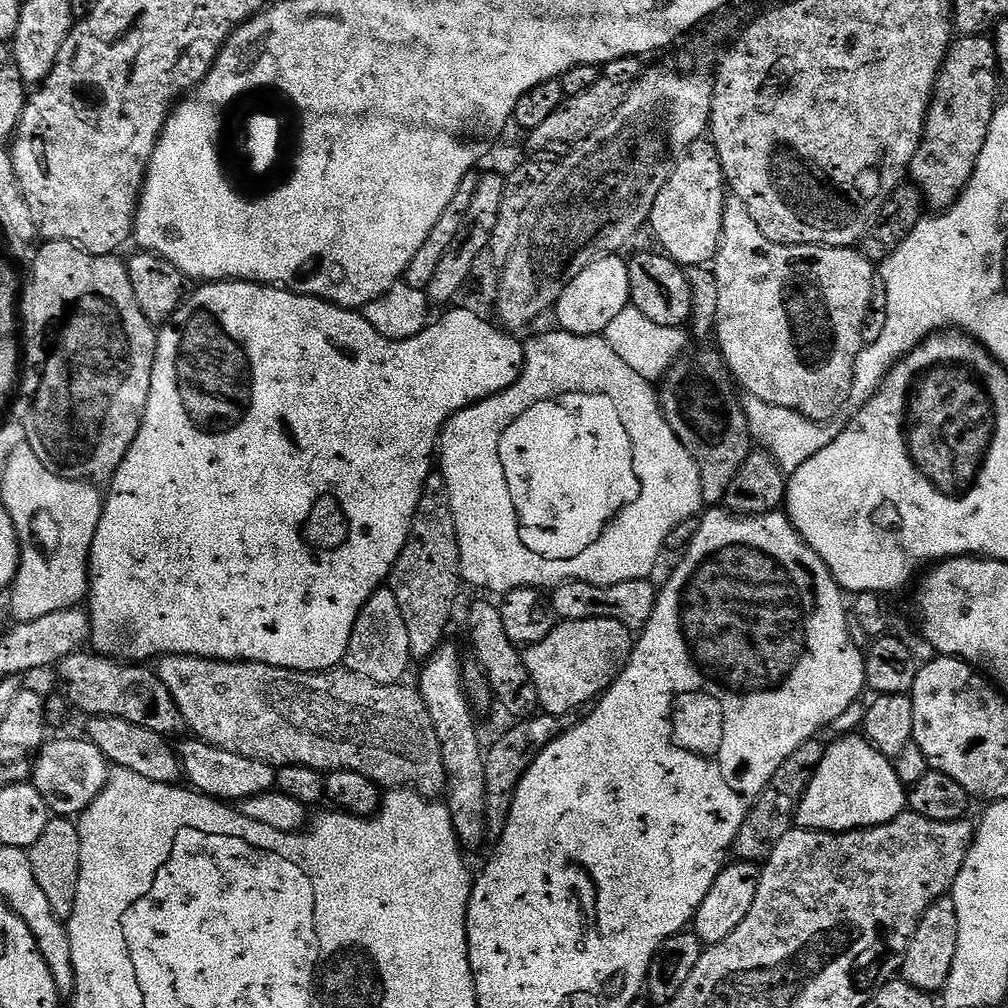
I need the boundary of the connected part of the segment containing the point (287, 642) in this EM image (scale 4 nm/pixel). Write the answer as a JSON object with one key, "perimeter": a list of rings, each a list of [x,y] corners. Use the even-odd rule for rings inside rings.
{"perimeter":[[[233,278],[233,279],[230,279],[230,280],[218,280],[218,281],[215,281],[215,282],[204,282],[204,283],[201,283],[201,284],[204,284],[204,285],[202,285],[202,286],[201,286],[201,288],[196,288],[196,289],[194,289],[194,290],[193,290],[193,292],[192,292],[192,289],[191,289],[191,291],[189,291],[189,292],[188,292],[188,293],[187,293],[187,295],[185,295],[185,297],[184,297],[184,299],[183,299],[183,301],[182,301],[182,303],[181,303],[181,305],[180,305],[180,307],[179,307],[179,308],[177,308],[177,309],[176,309],[176,311],[175,311],[175,312],[173,312],[173,313],[172,313],[172,315],[171,315],[171,316],[169,316],[169,317],[168,317],[168,319],[167,319],[167,321],[166,321],[166,323],[165,323],[165,324],[164,324],[164,325],[163,325],[163,327],[161,327],[161,328],[164,328],[164,327],[165,327],[165,328],[164,328],[164,329],[162,329],[162,330],[161,330],[161,332],[160,332],[160,337],[158,337],[158,338],[157,338],[157,340],[156,340],[156,344],[155,344],[155,343],[154,343],[154,351],[155,351],[155,360],[154,360],[154,362],[153,362],[153,374],[152,374],[152,381],[151,381],[151,382],[150,382],[150,394],[149,394],[149,400],[148,400],[148,401],[147,401],[147,402],[146,402],[146,408],[145,408],[145,414],[144,414],[144,420],[143,420],[143,421],[142,421],[142,423],[141,423],[141,428],[140,428],[140,429],[139,429],[139,430],[138,430],[138,434],[137,434],[137,437],[136,437],[136,438],[134,438],[134,442],[133,442],[133,444],[132,444],[132,445],[131,445],[131,446],[130,446],[130,448],[129,448],[129,452],[128,452],[128,453],[127,453],[127,454],[126,454],[126,458],[125,458],[125,459],[124,459],[124,461],[123,461],[123,462],[122,462],[122,463],[120,463],[120,464],[119,464],[119,465],[118,465],[118,467],[117,467],[117,468],[116,468],[116,471],[115,471],[115,473],[114,473],[114,475],[113,475],[113,476],[112,476],[112,477],[111,477],[111,480],[112,480],[112,479],[113,479],[113,480],[112,480],[112,489],[110,489],[110,490],[109,490],[109,492],[106,492],[106,499],[105,499],[105,500],[104,500],[104,513],[103,513],[103,514],[102,514],[102,518],[101,518],[101,519],[100,519],[100,521],[99,521],[99,522],[98,522],[98,530],[97,530],[97,531],[96,531],[96,533],[95,533],[95,534],[94,534],[94,542],[93,542],[93,543],[92,543],[92,559],[91,559],[91,561],[90,561],[90,591],[89,591],[89,593],[88,593],[88,595],[87,595],[87,597],[86,597],[86,609],[87,609],[87,611],[88,611],[88,615],[89,615],[89,616],[90,616],[90,617],[91,617],[91,637],[90,637],[90,640],[91,640],[91,643],[93,643],[93,642],[94,642],[94,643],[96,643],[96,644],[97,644],[97,646],[96,646],[96,645],[95,645],[95,647],[96,647],[96,648],[97,648],[97,649],[99,649],[99,651],[100,651],[100,652],[101,652],[101,653],[104,653],[104,654],[105,654],[105,655],[106,655],[106,656],[108,656],[108,657],[111,657],[111,658],[132,658],[132,657],[128,657],[128,656],[148,656],[148,655],[150,655],[150,654],[151,654],[151,652],[156,652],[156,653],[155,653],[155,654],[158,654],[158,653],[161,653],[161,652],[183,652],[183,653],[186,653],[186,654],[199,654],[199,655],[201,655],[201,656],[207,656],[207,657],[209,657],[209,658],[219,658],[219,659],[221,659],[221,660],[239,660],[239,659],[242,659],[242,660],[259,660],[259,659],[261,659],[261,656],[262,656],[262,654],[263,654],[263,655],[264,655],[264,656],[265,656],[265,657],[266,657],[266,660],[267,660],[267,663],[270,663],[270,664],[277,664],[277,665],[279,665],[279,667],[280,667],[280,668],[297,668],[297,670],[299,670],[299,672],[326,672],[326,671],[328,671],[328,669],[329,669],[329,668],[338,668],[338,667],[341,667],[341,665],[343,665],[343,664],[344,664],[344,663],[345,663],[345,660],[346,660],[346,657],[347,657],[347,655],[348,655],[348,650],[349,650],[349,648],[351,648],[351,647],[352,647],[352,631],[354,631],[354,630],[355,630],[355,629],[356,629],[356,620],[357,620],[357,619],[358,619],[358,618],[359,618],[359,616],[360,616],[360,612],[361,612],[361,610],[362,610],[362,609],[364,609],[364,604],[365,604],[365,603],[366,603],[366,601],[367,601],[367,600],[369,600],[369,598],[371,598],[371,597],[372,597],[372,596],[373,596],[373,595],[374,595],[374,594],[375,594],[375,593],[376,593],[376,590],[377,590],[377,588],[379,588],[379,587],[381,587],[381,585],[383,585],[383,584],[384,584],[384,583],[385,583],[385,581],[387,581],[387,580],[388,580],[388,579],[389,579],[389,577],[391,577],[391,575],[392,575],[392,570],[393,570],[393,568],[395,568],[395,566],[396,566],[396,563],[397,563],[397,562],[398,562],[398,558],[399,558],[399,557],[400,557],[400,555],[401,555],[401,554],[402,554],[402,550],[403,550],[403,549],[404,549],[404,548],[405,548],[405,546],[407,546],[407,545],[408,545],[408,538],[409,538],[409,536],[411,536],[411,534],[412,534],[412,522],[413,522],[413,520],[415,520],[415,519],[416,519],[416,513],[417,513],[417,512],[419,512],[419,510],[420,510],[420,499],[422,499],[422,497],[423,497],[423,496],[424,496],[424,494],[425,494],[425,491],[426,491],[426,485],[427,485],[427,482],[428,482],[428,477],[429,477],[429,476],[431,476],[431,475],[433,475],[433,472],[434,472],[434,453],[435,453],[435,452],[436,452],[436,451],[437,451],[437,448],[438,448],[438,441],[439,441],[439,439],[440,439],[440,433],[441,433],[441,432],[443,432],[443,430],[444,430],[444,423],[446,423],[446,422],[447,422],[447,420],[449,420],[449,418],[450,418],[450,417],[452,417],[452,415],[454,415],[454,414],[455,414],[455,413],[456,413],[456,412],[461,412],[461,411],[462,411],[462,409],[463,409],[463,408],[467,408],[467,407],[468,407],[468,405],[470,405],[470,404],[477,404],[477,402],[479,402],[479,400],[484,400],[484,399],[486,399],[486,397],[488,397],[488,396],[496,396],[496,395],[497,395],[497,394],[499,394],[499,392],[503,392],[503,391],[504,391],[504,389],[506,389],[506,388],[508,388],[508,387],[510,387],[510,386],[511,386],[511,385],[512,385],[512,383],[513,383],[513,382],[515,382],[515,380],[516,380],[516,379],[518,379],[518,378],[519,378],[519,377],[520,377],[520,376],[521,376],[521,374],[522,374],[522,373],[524,373],[524,366],[525,366],[525,363],[526,363],[526,344],[525,344],[525,341],[523,341],[523,342],[522,342],[522,341],[520,341],[520,340],[519,340],[519,338],[518,338],[518,337],[516,337],[516,336],[511,336],[511,334],[512,334],[512,335],[516,335],[516,334],[513,334],[513,333],[512,333],[512,332],[511,332],[511,331],[508,331],[508,330],[505,330],[505,329],[504,329],[504,328],[503,328],[503,327],[501,327],[501,325],[500,325],[500,324],[499,324],[499,323],[496,323],[496,322],[493,322],[493,324],[491,324],[491,322],[490,322],[490,321],[488,321],[488,320],[487,320],[487,318],[486,318],[486,317],[484,317],[484,316],[487,316],[487,315],[484,315],[484,314],[481,314],[481,313],[480,313],[480,312],[479,312],[479,311],[476,311],[476,310],[473,310],[473,309],[472,309],[472,308],[471,308],[471,307],[468,307],[468,306],[466,306],[466,308],[456,308],[456,309],[454,309],[454,310],[453,310],[453,312],[448,312],[448,313],[446,313],[446,314],[445,314],[445,316],[444,316],[444,317],[442,317],[442,318],[441,318],[441,320],[440,320],[440,321],[438,321],[438,322],[437,322],[437,324],[436,324],[436,321],[435,321],[435,322],[432,322],[432,323],[429,323],[429,325],[428,325],[428,327],[427,327],[427,328],[422,328],[422,329],[419,329],[419,331],[417,331],[417,332],[416,332],[416,333],[415,333],[415,334],[408,334],[408,335],[405,335],[405,336],[408,336],[408,337],[406,337],[406,338],[405,338],[405,340],[400,340],[400,339],[401,339],[401,338],[393,338],[393,337],[390,337],[390,336],[384,336],[384,335],[382,335],[382,334],[381,334],[381,332],[380,332],[380,331],[378,331],[378,329],[376,329],[376,327],[375,327],[375,326],[373,326],[373,325],[372,325],[372,323],[371,323],[371,322],[369,322],[369,320],[368,320],[368,318],[367,318],[367,315],[365,315],[365,313],[364,313],[364,312],[363,312],[363,311],[360,311],[360,310],[353,310],[353,309],[351,309],[351,308],[349,308],[349,307],[347,307],[347,306],[341,306],[341,305],[339,305],[339,304],[333,304],[333,303],[332,303],[332,301],[330,301],[330,300],[326,300],[326,299],[323,299],[323,298],[321,298],[321,297],[318,297],[318,296],[314,296],[314,295],[311,295],[311,294],[305,294],[305,293],[304,293],[304,292],[303,292],[303,291],[300,291],[300,290],[293,290],[293,289],[292,289],[292,288],[291,288],[291,287],[288,287],[288,286],[277,286],[277,285],[275,285],[275,284],[266,284],[266,283],[263,283],[263,282],[253,282],[253,281],[251,281],[251,280],[242,280],[242,279],[239,279],[239,278]]]}

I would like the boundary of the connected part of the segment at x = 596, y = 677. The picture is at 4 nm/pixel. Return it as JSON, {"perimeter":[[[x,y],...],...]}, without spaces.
{"perimeter":[[[603,614],[557,623],[549,636],[531,645],[522,656],[531,683],[536,683],[540,691],[540,704],[544,707],[541,709],[549,716],[563,716],[575,713],[575,708],[591,705],[603,696],[620,677],[632,656],[632,632],[633,629],[624,621]]]}

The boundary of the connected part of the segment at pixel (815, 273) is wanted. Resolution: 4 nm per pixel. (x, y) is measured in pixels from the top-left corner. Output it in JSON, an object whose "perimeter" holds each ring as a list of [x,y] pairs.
{"perimeter":[[[732,198],[724,206],[724,235],[714,257],[714,275],[718,286],[718,306],[714,323],[716,323],[716,340],[718,351],[726,365],[727,371],[744,388],[749,388],[760,400],[772,399],[773,405],[781,408],[792,408],[801,412],[810,420],[817,422],[832,422],[836,415],[847,406],[848,400],[853,399],[852,384],[856,381],[856,359],[866,346],[864,340],[864,323],[868,320],[868,311],[872,308],[872,287],[877,287],[878,272],[873,261],[864,255],[863,251],[855,247],[834,248],[831,244],[818,242],[818,244],[798,244],[802,242],[788,242],[792,244],[779,244],[771,240],[762,229],[756,225],[754,217],[748,213],[749,205],[739,198]]]}

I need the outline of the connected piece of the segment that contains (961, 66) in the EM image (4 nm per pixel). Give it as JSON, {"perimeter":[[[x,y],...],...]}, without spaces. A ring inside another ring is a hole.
{"perimeter":[[[984,34],[965,35],[963,38],[957,39],[955,41],[955,43],[953,43],[952,47],[949,48],[948,56],[944,59],[944,64],[942,65],[942,67],[940,67],[940,77],[938,77],[936,80],[936,91],[933,92],[933,94],[932,94],[932,104],[928,108],[928,123],[924,125],[924,141],[922,141],[922,143],[920,143],[919,150],[917,150],[917,152],[914,154],[914,158],[912,159],[912,167],[910,169],[911,179],[913,179],[913,178],[916,179],[917,186],[920,187],[922,191],[924,191],[925,197],[923,196],[923,199],[926,201],[926,204],[927,204],[926,199],[928,199],[928,204],[930,207],[932,207],[929,209],[947,210],[947,209],[951,208],[953,204],[956,203],[956,199],[958,199],[958,197],[960,197],[960,193],[964,191],[964,187],[966,185],[968,185],[968,183],[970,182],[970,178],[972,177],[972,175],[974,174],[974,170],[976,169],[976,163],[978,162],[978,158],[980,157],[980,155],[982,154],[982,150],[986,146],[986,138],[988,137],[988,131],[990,130],[990,126],[992,125],[992,119],[994,119],[994,117],[996,117],[996,109],[998,107],[998,105],[996,105],[996,103],[994,102],[994,94],[996,93],[996,75],[994,74],[994,50],[995,49],[996,49],[995,43],[993,43],[993,41],[991,39],[989,39],[989,37],[987,35],[984,35]]]}

